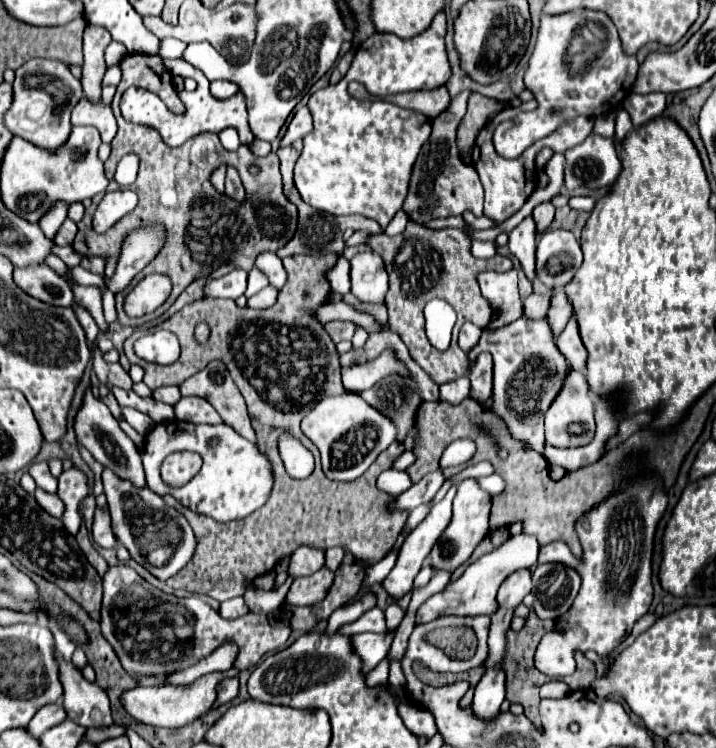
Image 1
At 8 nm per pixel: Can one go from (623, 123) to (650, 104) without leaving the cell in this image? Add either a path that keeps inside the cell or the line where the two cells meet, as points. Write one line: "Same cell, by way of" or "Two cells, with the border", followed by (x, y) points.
Two cells, with the border (621, 107), (628, 111), (628, 114), (630, 115), (630, 118), (633, 122), (633, 127)

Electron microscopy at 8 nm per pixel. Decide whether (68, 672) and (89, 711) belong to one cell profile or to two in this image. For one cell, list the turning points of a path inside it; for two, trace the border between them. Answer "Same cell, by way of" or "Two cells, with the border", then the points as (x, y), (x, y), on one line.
Same cell, by way of (83, 702)

